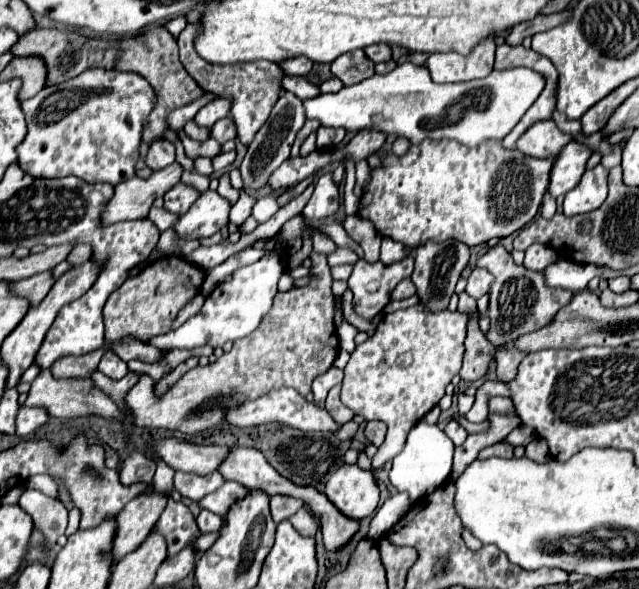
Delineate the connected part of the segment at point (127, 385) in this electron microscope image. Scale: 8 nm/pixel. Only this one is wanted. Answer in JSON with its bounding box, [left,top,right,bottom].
[92,372,140,402]

